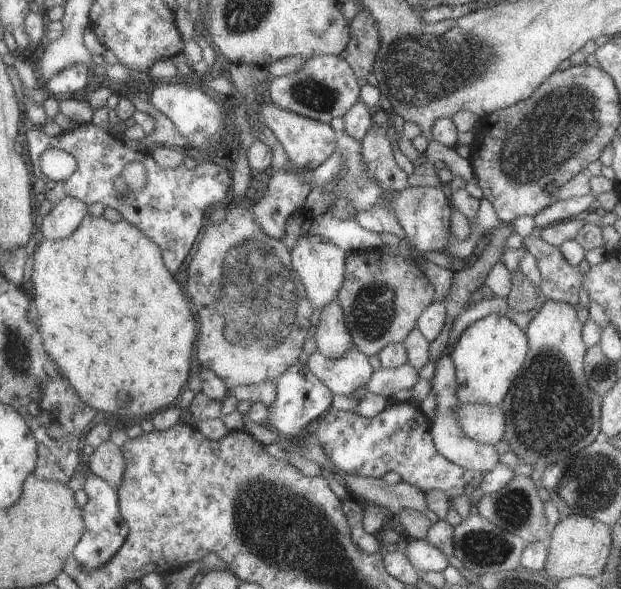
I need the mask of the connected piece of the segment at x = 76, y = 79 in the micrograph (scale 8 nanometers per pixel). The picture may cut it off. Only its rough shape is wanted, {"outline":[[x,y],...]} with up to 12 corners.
{"outline":[[72,64],[49,77],[48,95],[71,96],[89,83],[85,65]]}

